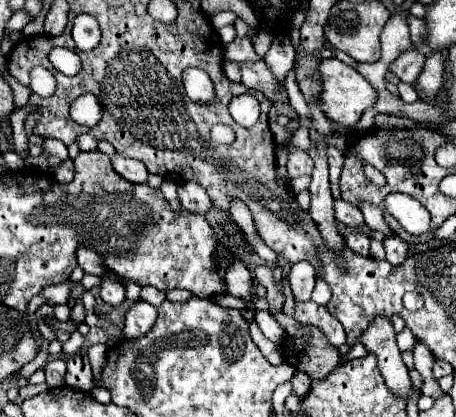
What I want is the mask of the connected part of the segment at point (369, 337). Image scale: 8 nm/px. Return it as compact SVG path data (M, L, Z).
M376 315L358 337L358 343L362 343L370 353L378 355L380 373L388 389L408 399L412 391L412 381L408 377L406 365L402 363L400 349L396 347L396 333L394 333L392 321L384 315Z

